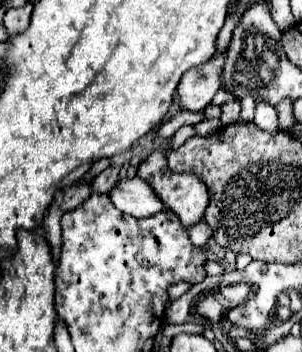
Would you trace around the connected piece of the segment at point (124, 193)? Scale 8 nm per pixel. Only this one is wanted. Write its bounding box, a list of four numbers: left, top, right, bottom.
[109,178,165,218]

